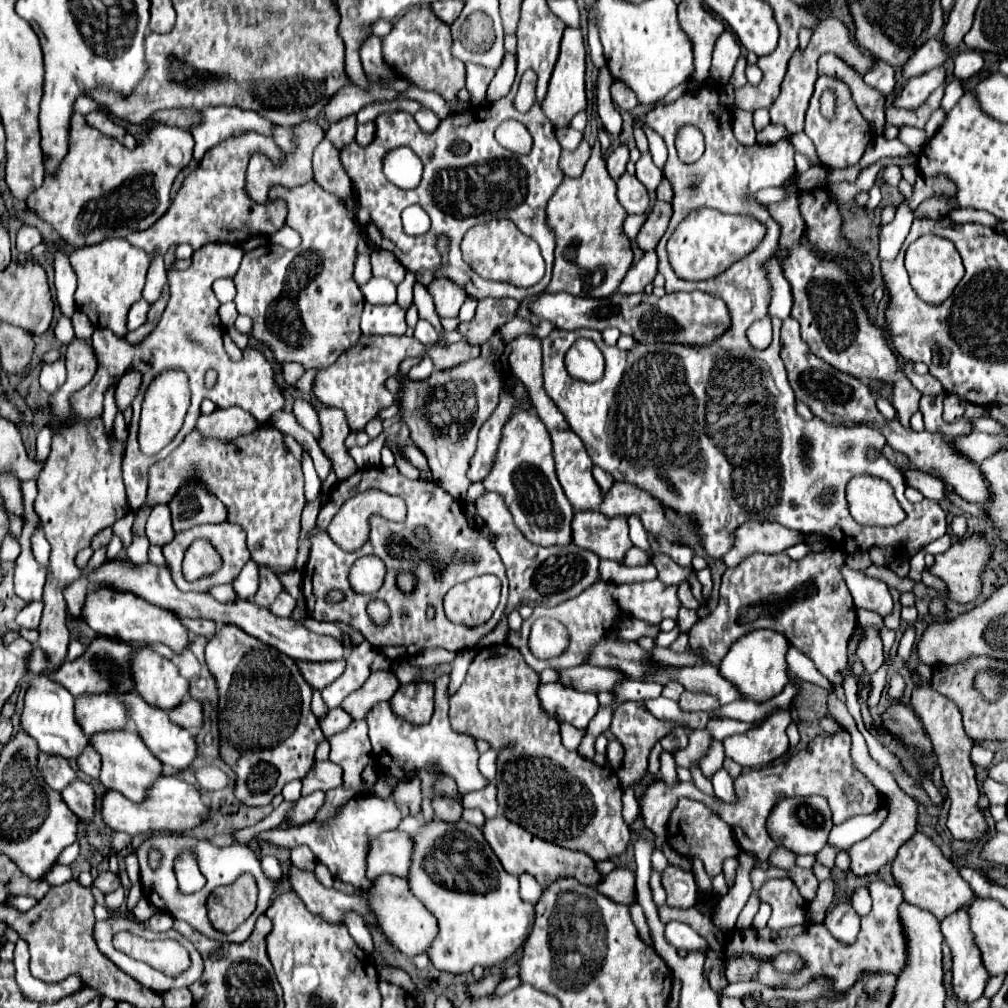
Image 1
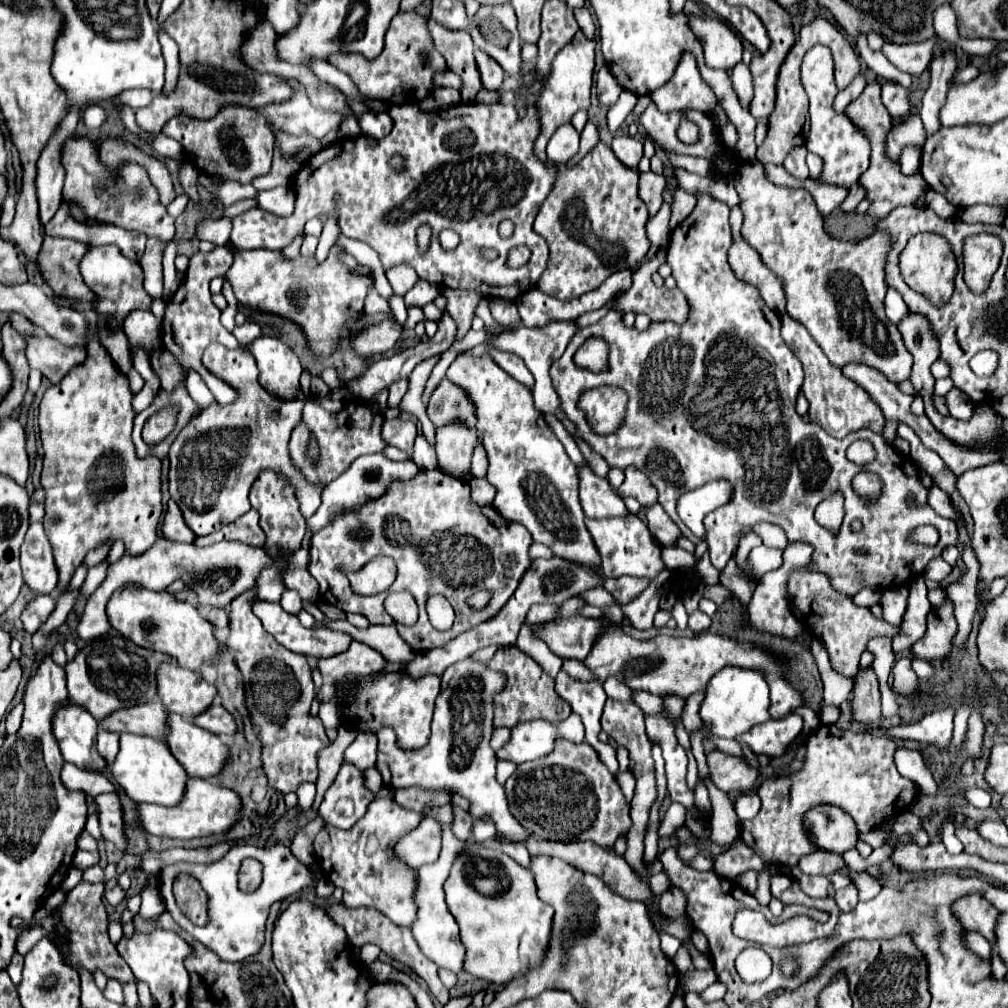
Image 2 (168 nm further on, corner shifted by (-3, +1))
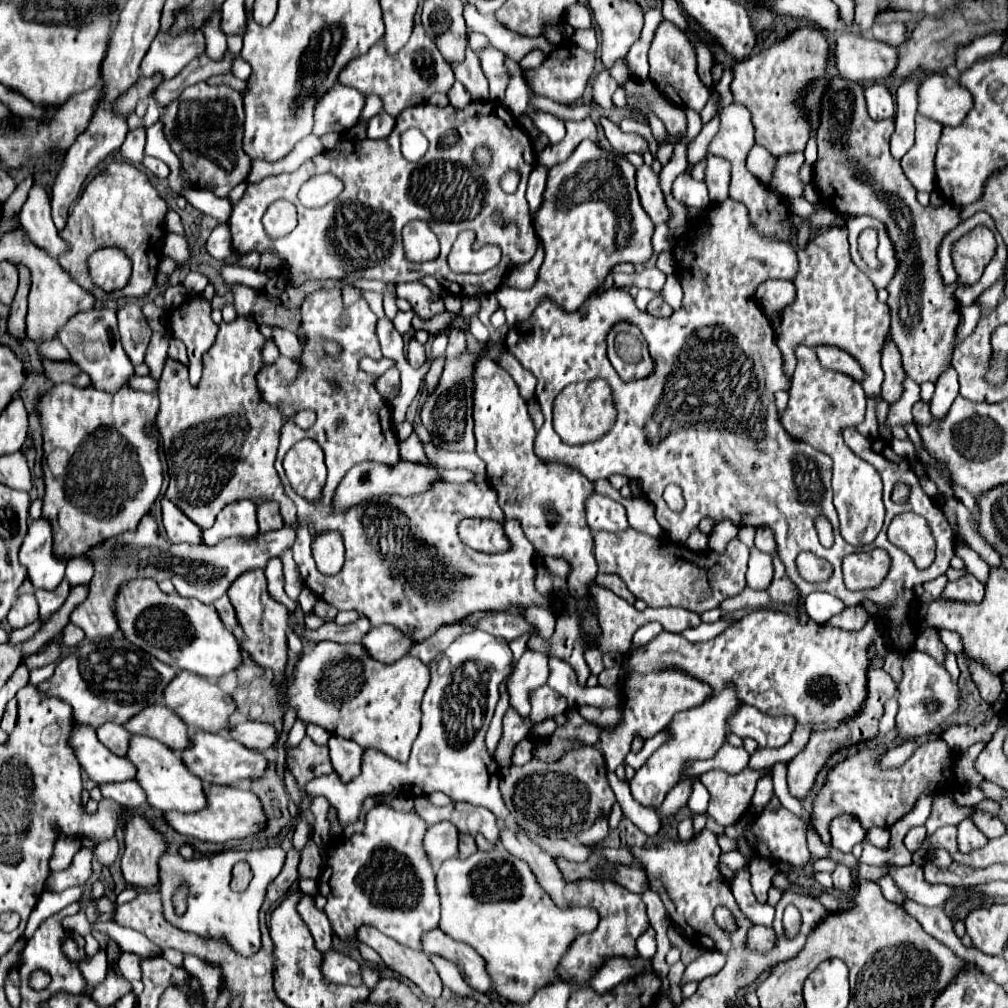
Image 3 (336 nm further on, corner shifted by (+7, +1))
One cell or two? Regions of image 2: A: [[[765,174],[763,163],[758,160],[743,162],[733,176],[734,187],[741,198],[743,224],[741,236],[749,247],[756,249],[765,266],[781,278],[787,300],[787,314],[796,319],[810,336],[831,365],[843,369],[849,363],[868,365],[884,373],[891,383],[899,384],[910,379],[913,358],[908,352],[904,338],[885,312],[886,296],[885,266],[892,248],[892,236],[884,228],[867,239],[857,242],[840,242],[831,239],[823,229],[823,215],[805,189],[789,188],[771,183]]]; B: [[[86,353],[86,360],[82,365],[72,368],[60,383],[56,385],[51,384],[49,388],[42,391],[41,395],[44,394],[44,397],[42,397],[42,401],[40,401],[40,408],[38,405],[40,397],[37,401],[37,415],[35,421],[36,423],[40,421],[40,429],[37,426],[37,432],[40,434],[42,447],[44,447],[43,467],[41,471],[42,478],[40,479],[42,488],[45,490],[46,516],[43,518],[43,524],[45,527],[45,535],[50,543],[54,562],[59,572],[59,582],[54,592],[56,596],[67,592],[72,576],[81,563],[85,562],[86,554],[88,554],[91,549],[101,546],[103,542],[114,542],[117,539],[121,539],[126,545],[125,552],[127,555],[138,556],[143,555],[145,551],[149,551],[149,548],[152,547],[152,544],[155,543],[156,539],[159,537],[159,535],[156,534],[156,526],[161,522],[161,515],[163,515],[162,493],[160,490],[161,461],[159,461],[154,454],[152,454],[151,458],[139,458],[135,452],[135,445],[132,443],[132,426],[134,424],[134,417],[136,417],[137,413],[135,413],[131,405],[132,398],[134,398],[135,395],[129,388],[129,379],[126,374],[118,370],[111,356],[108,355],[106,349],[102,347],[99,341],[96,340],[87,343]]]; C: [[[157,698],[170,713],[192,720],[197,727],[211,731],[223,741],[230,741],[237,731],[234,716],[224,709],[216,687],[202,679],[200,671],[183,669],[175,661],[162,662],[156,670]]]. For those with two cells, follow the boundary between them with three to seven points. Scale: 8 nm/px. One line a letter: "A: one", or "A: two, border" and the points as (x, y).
A: one
B: one
C: two, border (216, 695), (200, 714), (196, 714), (190, 719)

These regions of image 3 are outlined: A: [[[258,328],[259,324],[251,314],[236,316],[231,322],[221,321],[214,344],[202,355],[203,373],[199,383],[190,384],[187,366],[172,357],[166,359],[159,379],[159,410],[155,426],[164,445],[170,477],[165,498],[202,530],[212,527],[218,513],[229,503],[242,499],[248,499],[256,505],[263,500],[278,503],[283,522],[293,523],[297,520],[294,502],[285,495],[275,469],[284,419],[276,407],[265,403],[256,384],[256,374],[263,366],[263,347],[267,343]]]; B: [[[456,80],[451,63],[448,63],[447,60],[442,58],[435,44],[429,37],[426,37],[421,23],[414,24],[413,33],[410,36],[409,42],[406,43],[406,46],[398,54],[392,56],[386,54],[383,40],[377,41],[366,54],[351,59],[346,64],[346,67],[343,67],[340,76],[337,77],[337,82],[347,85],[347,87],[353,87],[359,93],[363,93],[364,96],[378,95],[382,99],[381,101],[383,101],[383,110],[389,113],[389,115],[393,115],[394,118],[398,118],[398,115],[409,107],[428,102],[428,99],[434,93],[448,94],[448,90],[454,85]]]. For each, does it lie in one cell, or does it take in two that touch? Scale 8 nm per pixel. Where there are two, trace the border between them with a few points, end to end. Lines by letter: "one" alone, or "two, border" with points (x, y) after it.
A: one
B: one

